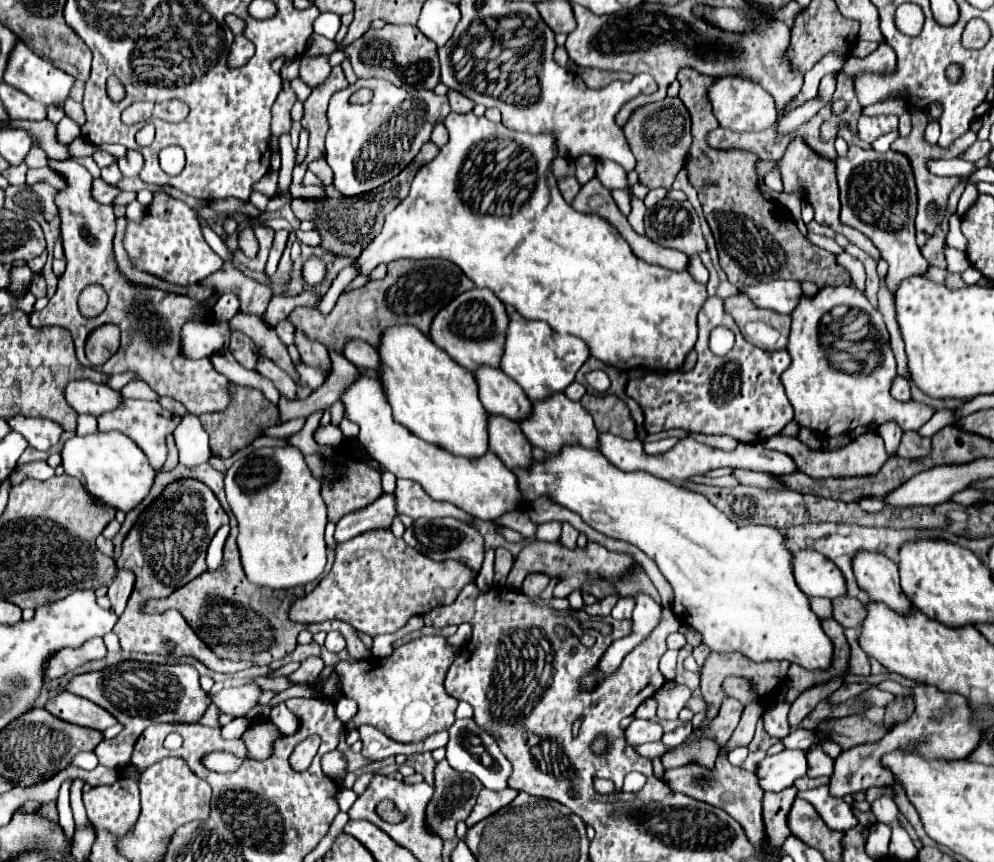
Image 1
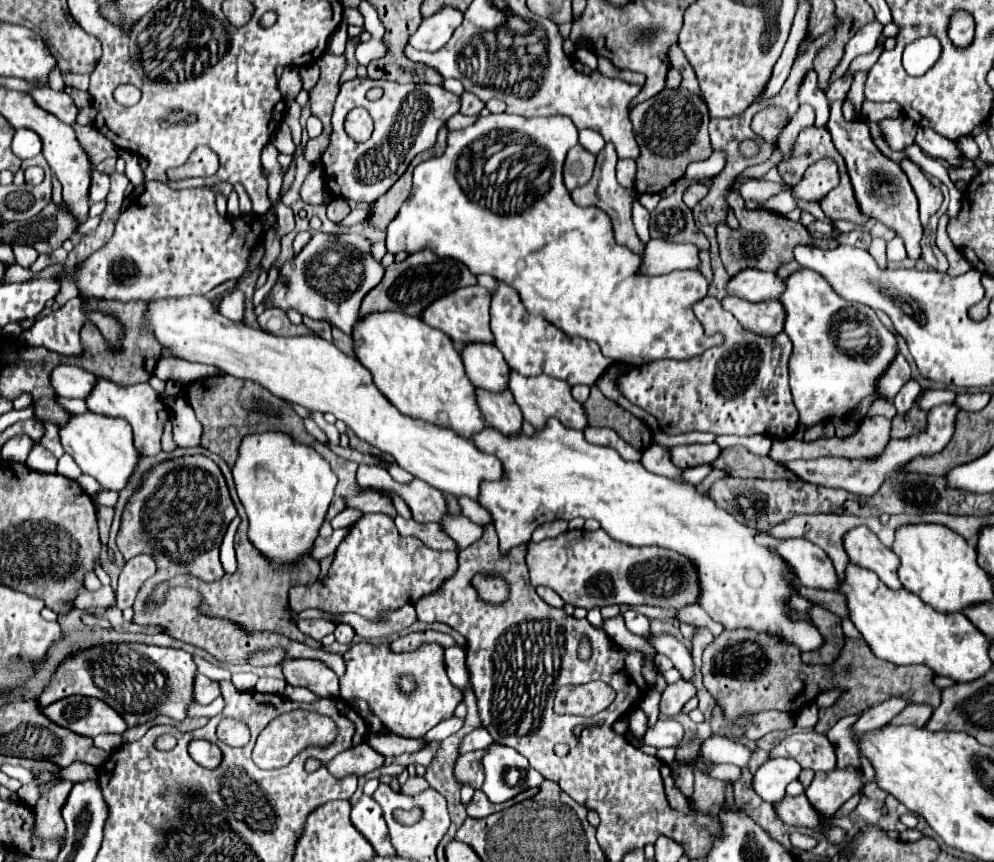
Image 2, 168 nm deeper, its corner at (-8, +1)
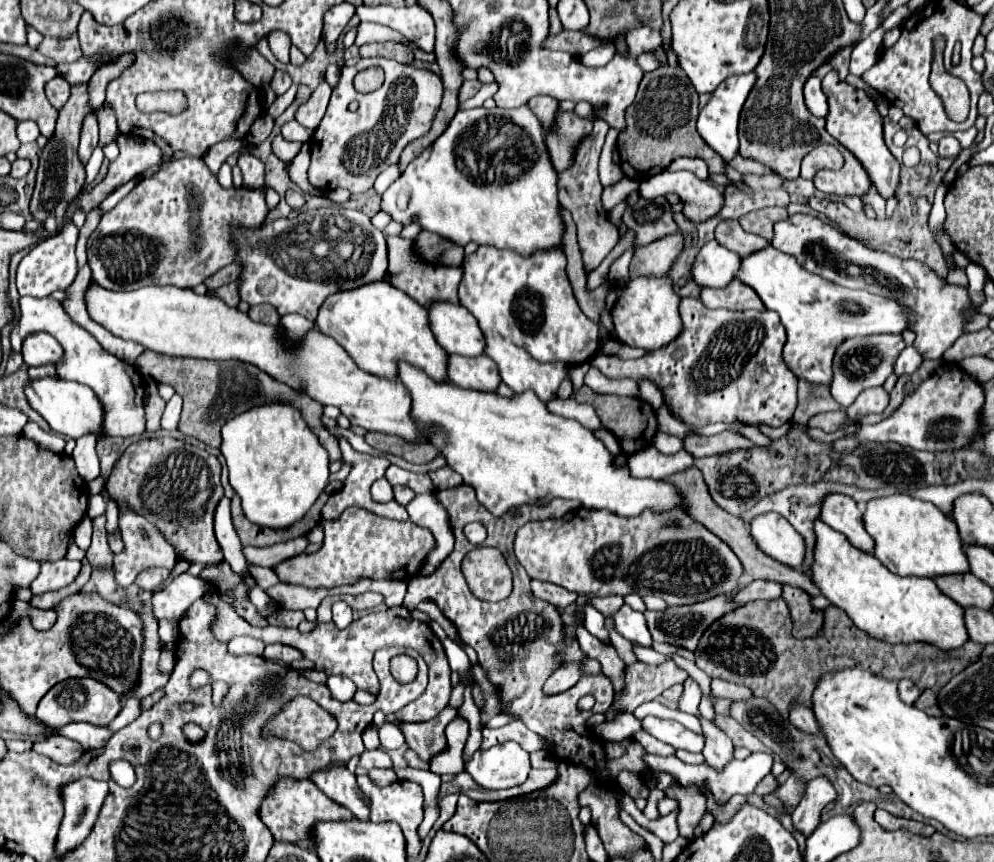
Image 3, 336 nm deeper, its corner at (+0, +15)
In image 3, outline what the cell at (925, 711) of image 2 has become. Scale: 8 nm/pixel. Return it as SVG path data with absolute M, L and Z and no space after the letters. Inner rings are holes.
M923 690L923 694L917 698L917 702L913 706L927 712L929 716L939 716L941 714L941 710L937 706L937 692L935 690Z

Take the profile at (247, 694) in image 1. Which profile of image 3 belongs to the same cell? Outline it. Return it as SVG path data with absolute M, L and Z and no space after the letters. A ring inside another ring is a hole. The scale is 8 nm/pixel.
M195 668L195 670L191 672L191 676L189 676L189 686L191 686L193 690L199 690L199 688L203 688L203 686L209 684L209 682L211 682L209 672L207 672L207 670L201 670L201 668Z

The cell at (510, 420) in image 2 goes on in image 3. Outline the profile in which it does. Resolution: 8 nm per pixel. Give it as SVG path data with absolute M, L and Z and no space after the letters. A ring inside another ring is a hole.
M451 354L447 364L447 376L455 386L479 392L497 392L501 384L497 364L489 356L465 358Z

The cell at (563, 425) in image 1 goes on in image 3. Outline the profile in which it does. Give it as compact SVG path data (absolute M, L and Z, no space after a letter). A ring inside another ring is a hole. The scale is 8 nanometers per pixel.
M487 334L485 340L487 340L485 354L495 360L495 364L499 366L501 380L503 380L515 394L521 394L521 392L525 392L525 390L533 390L543 402L549 402L549 400L555 400L555 398L557 398L559 384L561 384L561 380L567 376L567 364L561 364L561 362L541 364L541 362L533 360L523 348L517 348L515 344L509 344L509 340L505 340L505 338L501 338L501 336L489 336L489 334Z

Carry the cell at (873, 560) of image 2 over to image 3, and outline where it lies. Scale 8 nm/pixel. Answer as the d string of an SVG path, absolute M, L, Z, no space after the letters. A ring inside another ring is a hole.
M843 494L827 496L823 500L821 520L833 530L845 534L855 548L873 554L875 540L871 540L871 536L867 534L863 526L863 512L853 498L843 496Z

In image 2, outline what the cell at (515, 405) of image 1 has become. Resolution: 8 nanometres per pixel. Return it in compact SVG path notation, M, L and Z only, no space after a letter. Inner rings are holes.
M469 342L469 346L463 346L459 352L473 386L491 392L501 392L507 388L509 366L495 344Z

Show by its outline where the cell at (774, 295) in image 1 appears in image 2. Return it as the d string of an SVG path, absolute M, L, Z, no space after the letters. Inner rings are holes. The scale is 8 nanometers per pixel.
M741 270L727 280L727 294L749 302L761 302L765 298L779 298L785 284L773 272Z

